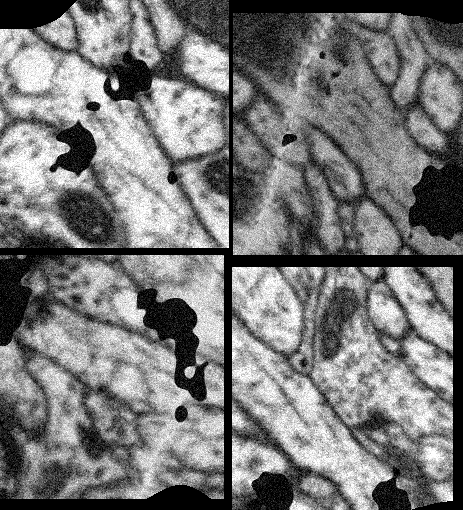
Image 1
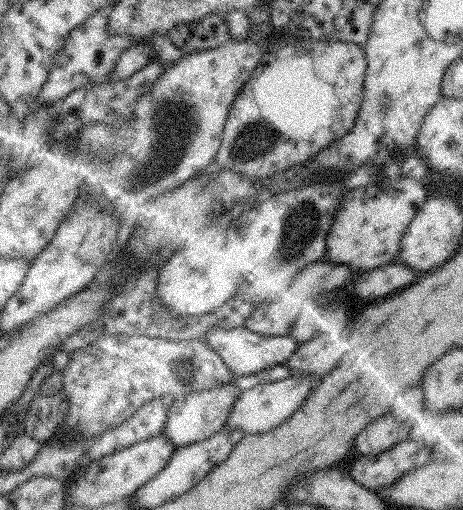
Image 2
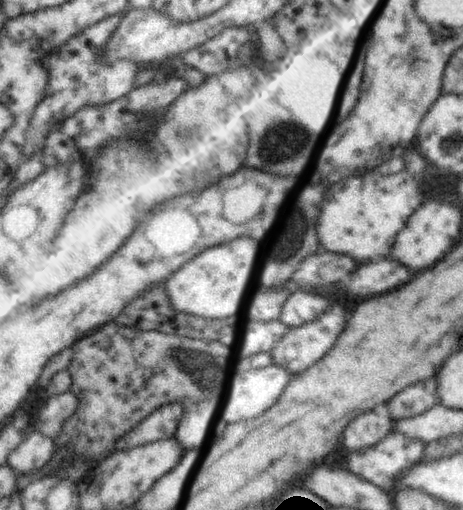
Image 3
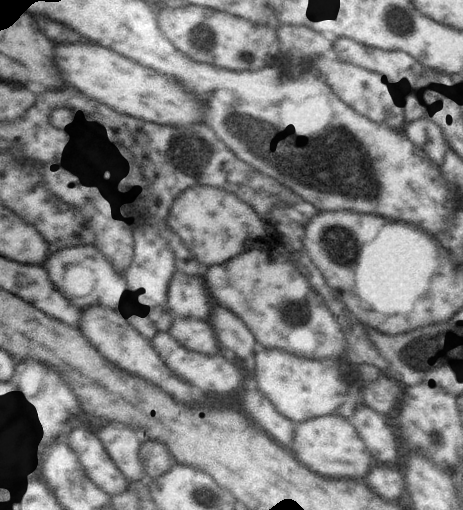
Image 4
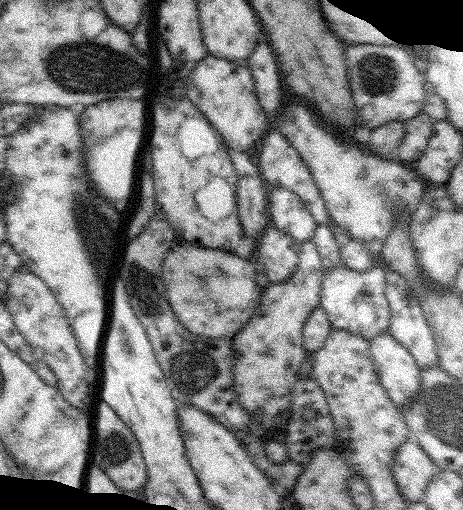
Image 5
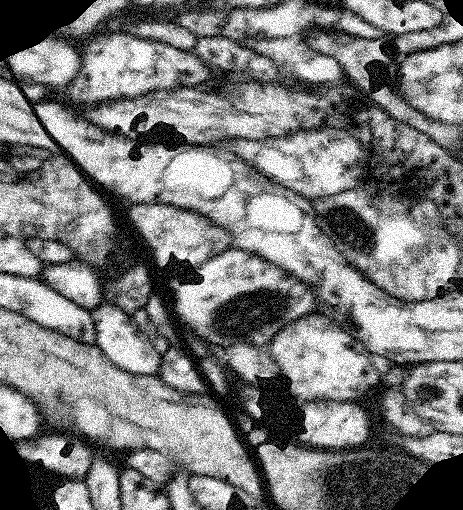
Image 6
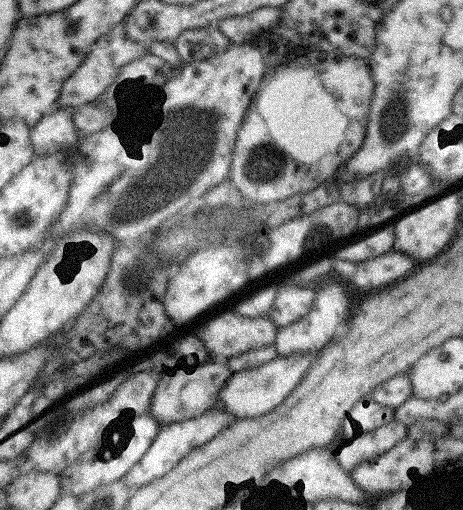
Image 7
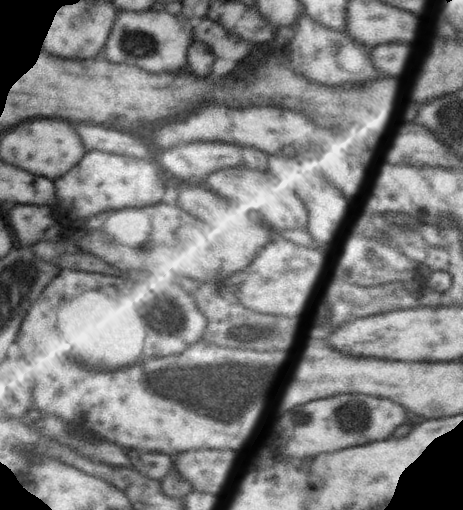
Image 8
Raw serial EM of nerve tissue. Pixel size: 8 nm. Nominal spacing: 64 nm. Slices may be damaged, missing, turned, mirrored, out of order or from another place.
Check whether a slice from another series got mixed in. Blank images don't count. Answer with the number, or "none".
none

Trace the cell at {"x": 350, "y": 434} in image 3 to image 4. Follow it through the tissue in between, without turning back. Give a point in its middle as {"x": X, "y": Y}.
{"x": 121, "y": 447}

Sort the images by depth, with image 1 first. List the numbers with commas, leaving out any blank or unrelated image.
1, 6, 3, 2, 7, 4, 8, 5

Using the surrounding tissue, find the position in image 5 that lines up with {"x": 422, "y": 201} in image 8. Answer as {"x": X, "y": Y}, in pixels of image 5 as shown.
{"x": 356, "y": 408}

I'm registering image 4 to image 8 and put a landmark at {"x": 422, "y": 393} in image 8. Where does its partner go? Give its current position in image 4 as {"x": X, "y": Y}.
{"x": 138, "y": 27}

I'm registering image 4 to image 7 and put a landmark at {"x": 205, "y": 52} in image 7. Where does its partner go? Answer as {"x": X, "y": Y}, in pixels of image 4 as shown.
{"x": 421, "y": 155}

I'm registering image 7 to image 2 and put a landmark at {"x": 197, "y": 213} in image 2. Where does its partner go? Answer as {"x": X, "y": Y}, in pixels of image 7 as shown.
{"x": 217, "y": 238}

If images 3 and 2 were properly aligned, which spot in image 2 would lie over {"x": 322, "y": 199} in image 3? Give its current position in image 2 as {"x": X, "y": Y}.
{"x": 330, "y": 208}

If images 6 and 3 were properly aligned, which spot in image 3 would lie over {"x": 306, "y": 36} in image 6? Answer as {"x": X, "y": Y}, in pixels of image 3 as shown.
{"x": 80, "y": 75}

